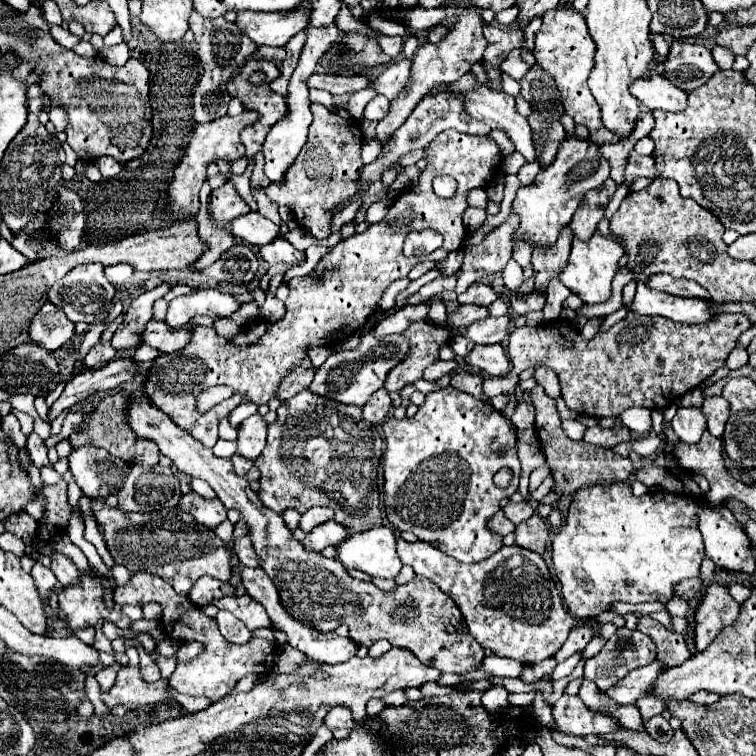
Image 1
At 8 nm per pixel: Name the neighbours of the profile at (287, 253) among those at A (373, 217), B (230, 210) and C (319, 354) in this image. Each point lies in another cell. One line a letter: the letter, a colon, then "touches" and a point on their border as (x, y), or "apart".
A: apart
B: apart
C: apart

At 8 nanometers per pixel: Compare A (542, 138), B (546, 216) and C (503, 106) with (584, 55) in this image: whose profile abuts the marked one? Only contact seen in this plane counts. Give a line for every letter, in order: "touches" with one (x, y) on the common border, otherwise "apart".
A: touches (555, 83)
B: touches (593, 141)
C: apart

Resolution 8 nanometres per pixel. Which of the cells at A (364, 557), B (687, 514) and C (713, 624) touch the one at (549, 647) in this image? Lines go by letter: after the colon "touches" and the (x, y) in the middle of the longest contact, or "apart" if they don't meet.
A: touches (397, 552)
B: touches (579, 618)
C: apart

